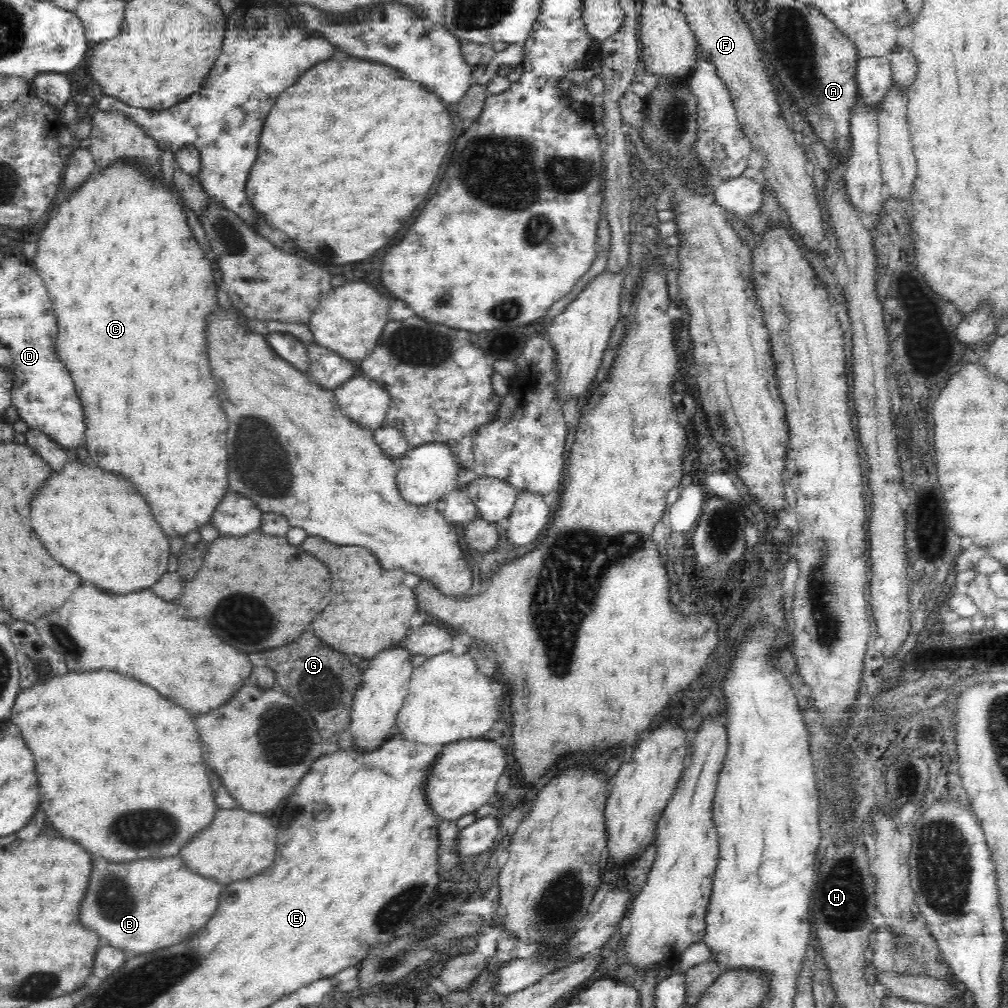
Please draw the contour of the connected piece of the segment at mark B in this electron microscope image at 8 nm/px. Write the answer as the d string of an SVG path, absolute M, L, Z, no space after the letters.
M92 856L90 858L90 876L86 894L80 904L80 922L96 932L100 938L104 938L110 946L130 950L136 954L150 952L156 948L168 948L184 940L190 932L196 932L202 928L212 912L218 906L218 898L222 892L222 886L214 880L202 878L194 872L190 872L180 856L160 856L160 858L138 858L132 862L116 862L108 860L104 856Z

